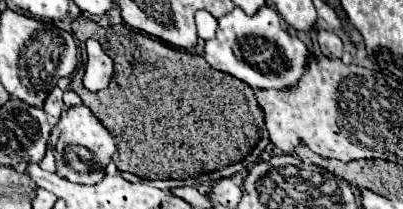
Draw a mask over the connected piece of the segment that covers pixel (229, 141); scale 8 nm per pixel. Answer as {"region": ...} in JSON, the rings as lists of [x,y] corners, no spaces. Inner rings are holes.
{"region":[[[76,18],[72,22],[72,34],[78,46],[82,48],[82,54],[84,54],[86,40],[94,38],[102,44],[106,54],[112,58],[114,74],[108,88],[90,92],[88,88],[84,88],[82,78],[74,78],[72,90],[82,98],[82,102],[96,114],[96,118],[114,136],[116,140],[114,162],[120,172],[132,172],[146,180],[196,178],[200,174],[222,170],[234,162],[242,162],[264,136],[264,128],[262,128],[264,116],[262,110],[258,108],[254,90],[242,80],[210,68],[204,56],[174,50],[150,36],[130,30],[124,24],[102,28],[94,20]],[[240,94],[244,96],[242,102],[238,100]]]}

